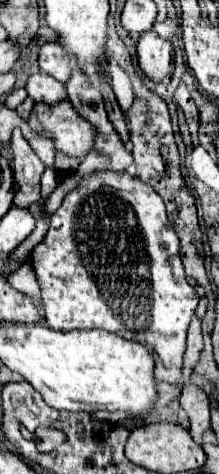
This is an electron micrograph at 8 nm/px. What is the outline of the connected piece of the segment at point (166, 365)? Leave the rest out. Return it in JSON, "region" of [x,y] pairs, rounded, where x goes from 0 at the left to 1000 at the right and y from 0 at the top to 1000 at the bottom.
{"region":[[[447,363],[420,367],[402,380],[374,380],[365,392],[347,401],[329,401],[320,409],[301,409],[283,435],[265,439],[265,447],[237,451],[228,460],[228,485],[201,498],[201,506],[146,527],[137,544],[146,544],[146,565],[164,574],[164,586],[192,603],[192,654],[201,654],[201,675],[219,684],[219,692],[237,696],[347,696],[347,692],[457,692],[457,696],[493,696],[521,705],[548,705],[575,717],[621,717],[648,730],[667,730],[667,738],[694,747],[703,764],[712,764],[712,802],[767,806],[767,810],[813,810],[822,806],[822,776],[831,776],[831,747],[840,747],[840,730],[849,730],[849,696],[868,684],[868,671],[886,667],[886,654],[904,646],[904,629],[886,620],[886,608],[849,595],[840,586],[840,561],[822,549],[822,511],[813,498],[785,481],[785,468],[758,456],[758,439],[749,439],[749,422],[731,422],[731,414],[694,401],[685,388],[603,376],[575,363]]]}

